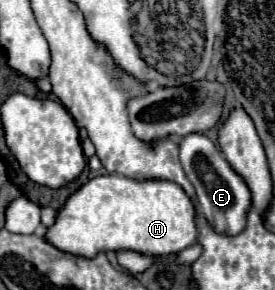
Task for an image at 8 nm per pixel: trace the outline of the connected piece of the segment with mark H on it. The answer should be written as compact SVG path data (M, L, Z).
M101 175L89 179L81 185L73 195L67 197L65 205L57 211L57 219L51 227L45 229L47 239L59 247L59 251L67 251L71 255L83 255L93 259L99 251L137 251L149 257L157 255L173 255L181 249L193 245L197 241L195 227L195 207L187 193L171 181L135 181L123 175Z

